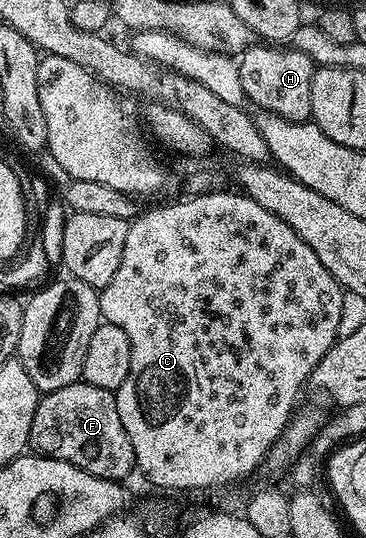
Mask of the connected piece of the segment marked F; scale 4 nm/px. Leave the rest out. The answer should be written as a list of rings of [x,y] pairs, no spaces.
[[[81,378],[74,384],[61,386],[61,390],[40,395],[29,438],[29,448],[34,455],[69,462],[97,478],[123,482],[130,472],[136,471],[133,442],[129,442],[129,434],[125,434],[125,426],[121,426],[115,393],[87,384]]]

